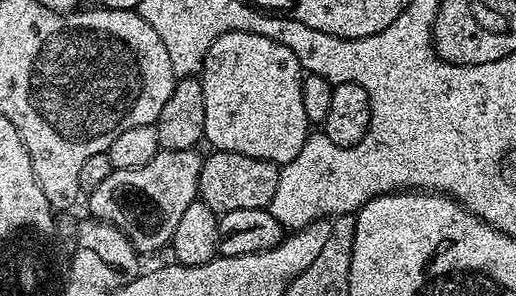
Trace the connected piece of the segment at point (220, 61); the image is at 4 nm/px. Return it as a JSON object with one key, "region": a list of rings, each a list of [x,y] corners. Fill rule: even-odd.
{"region":[[[230,31],[213,45],[209,45],[207,56],[203,58],[201,82],[205,93],[205,133],[204,140],[216,151],[245,153],[245,157],[257,157],[276,165],[293,161],[301,153],[309,134],[309,124],[305,117],[305,105],[301,102],[301,85],[305,72],[297,61],[293,49],[285,49],[269,37],[261,37],[248,31]]]}

